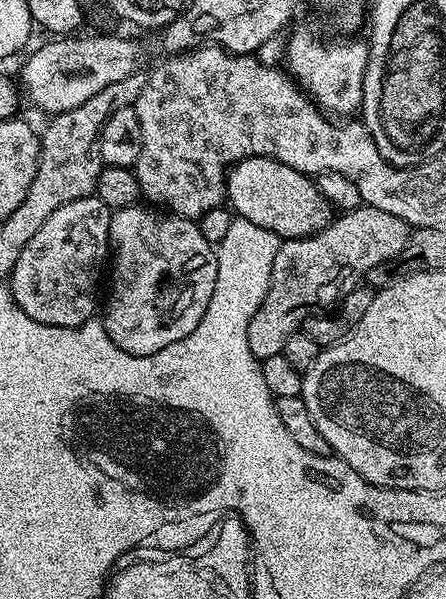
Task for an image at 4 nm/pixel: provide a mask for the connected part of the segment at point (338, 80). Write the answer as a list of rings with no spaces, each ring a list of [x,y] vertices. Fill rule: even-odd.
[[[303,28],[285,40],[285,68],[297,81],[300,88],[315,101],[324,113],[335,118],[347,118],[350,112],[358,113],[363,106],[363,83],[367,69],[367,44],[359,38],[339,38],[332,44],[326,44],[319,36],[314,36],[309,29]]]

